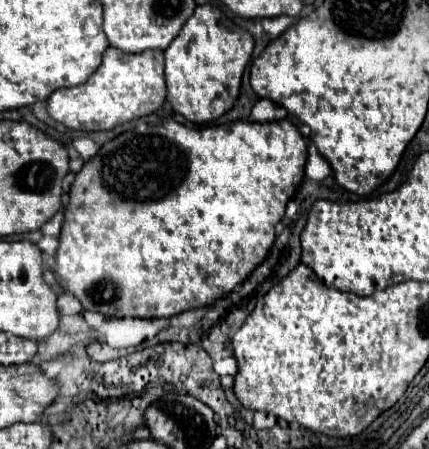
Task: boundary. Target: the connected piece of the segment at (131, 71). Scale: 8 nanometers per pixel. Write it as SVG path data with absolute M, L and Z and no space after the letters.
M108 48L102 56L102 64L98 70L84 82L72 88L60 88L48 98L48 116L60 124L64 124L70 130L110 130L118 124L130 122L134 118L148 116L156 112L166 98L164 90L164 54L160 50L144 50L144 54L124 54L122 50Z

